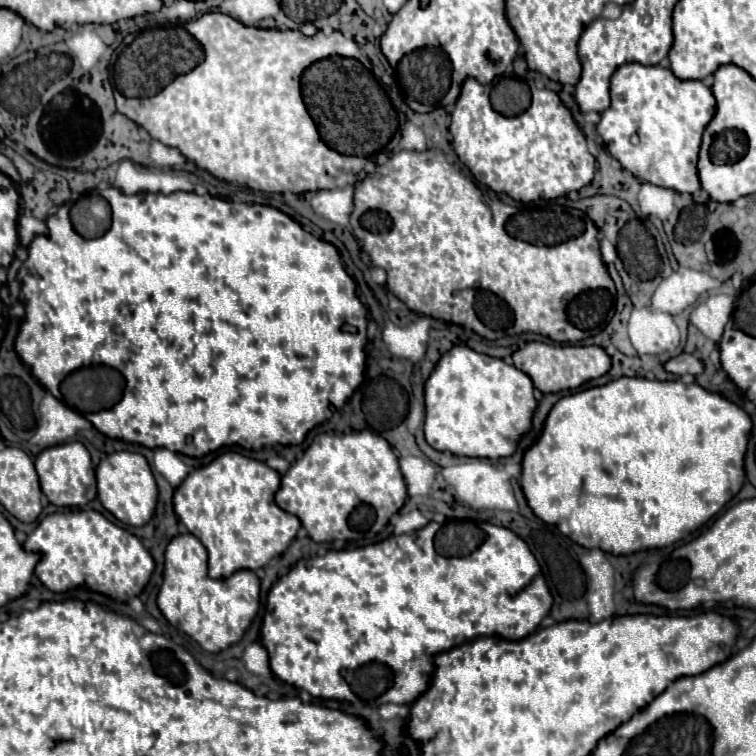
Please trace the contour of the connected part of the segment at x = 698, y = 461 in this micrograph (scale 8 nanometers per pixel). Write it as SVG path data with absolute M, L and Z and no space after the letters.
M618 378L604 386L568 394L552 406L552 410L544 420L542 436L538 436L538 440L530 448L526 448L522 456L520 486L532 512L546 524L552 524L552 520L556 520L556 528L564 528L564 536L568 536L574 542L580 540L580 546L588 544L588 548L600 548L616 556L632 554L648 548L664 548L682 540L686 534L702 526L740 490L744 480L742 460L744 460L750 428L752 428L750 416L742 408L728 402L720 394L706 392L698 384L684 384L680 380L660 382L660 380L646 380L646 378Z

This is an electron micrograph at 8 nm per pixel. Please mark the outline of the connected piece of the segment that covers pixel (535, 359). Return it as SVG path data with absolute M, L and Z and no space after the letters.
M528 342L524 348L518 348L512 354L514 366L528 374L534 386L548 392L574 390L588 380L600 378L610 370L610 356L600 346L570 346L570 344L544 344L544 342Z

